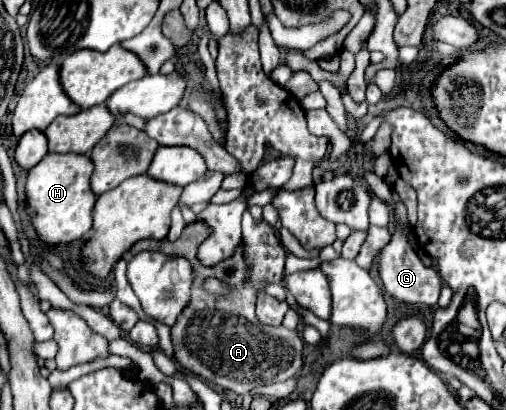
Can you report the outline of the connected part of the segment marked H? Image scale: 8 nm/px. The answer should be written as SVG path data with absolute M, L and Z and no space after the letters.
M46 154L26 178L26 212L38 234L38 240L54 248L80 240L92 228L92 208L96 196L90 190L92 160L84 154Z

